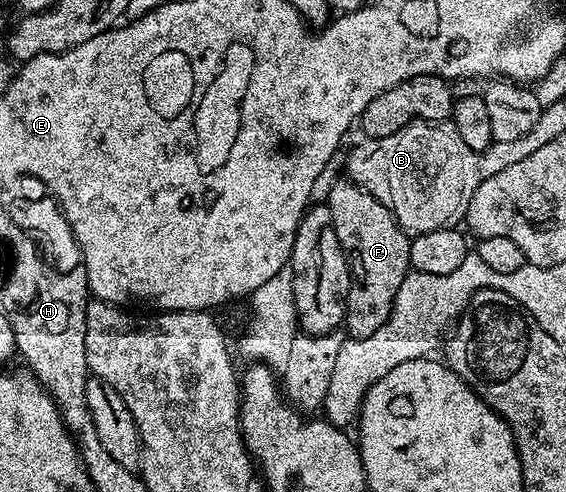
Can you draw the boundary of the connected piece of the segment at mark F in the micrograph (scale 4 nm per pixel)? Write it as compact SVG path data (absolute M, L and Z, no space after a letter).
M349 179L336 181L325 204L330 207L332 227L342 244L353 281L346 292L344 329L350 337L367 337L372 335L372 331L380 331L390 318L396 291L400 291L400 283L404 283L406 274L411 272L411 238L399 227L384 203Z

